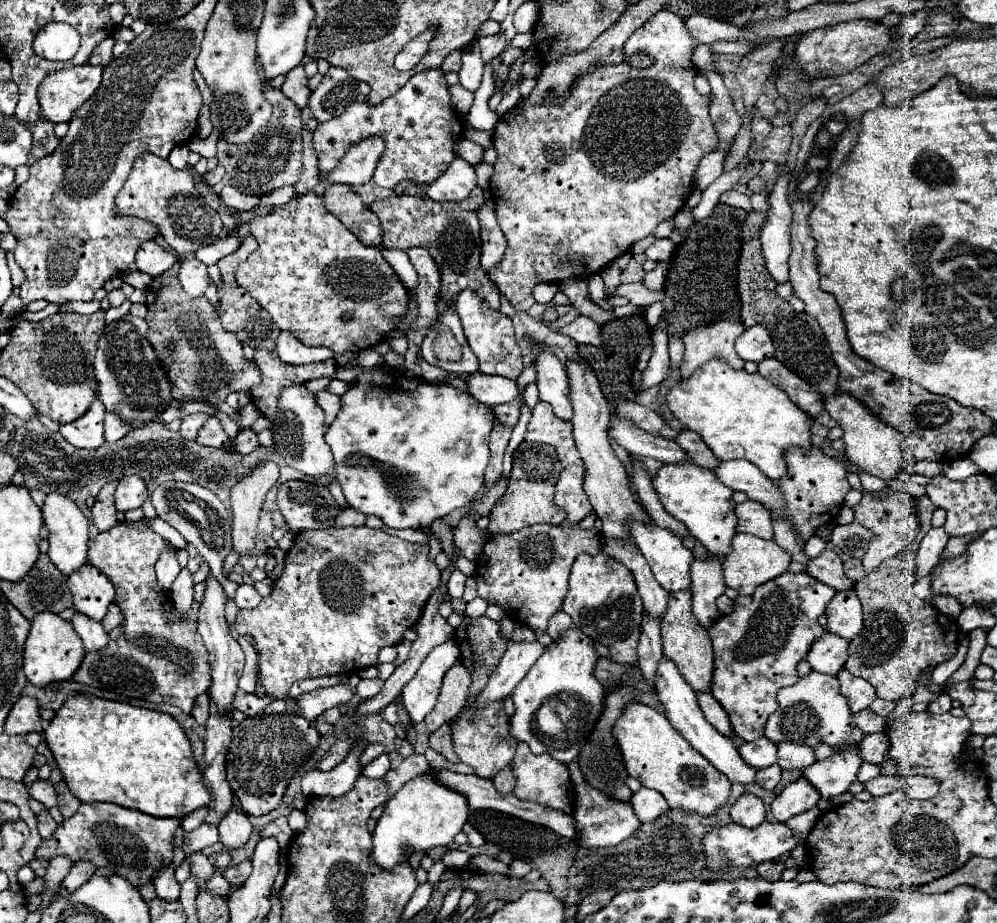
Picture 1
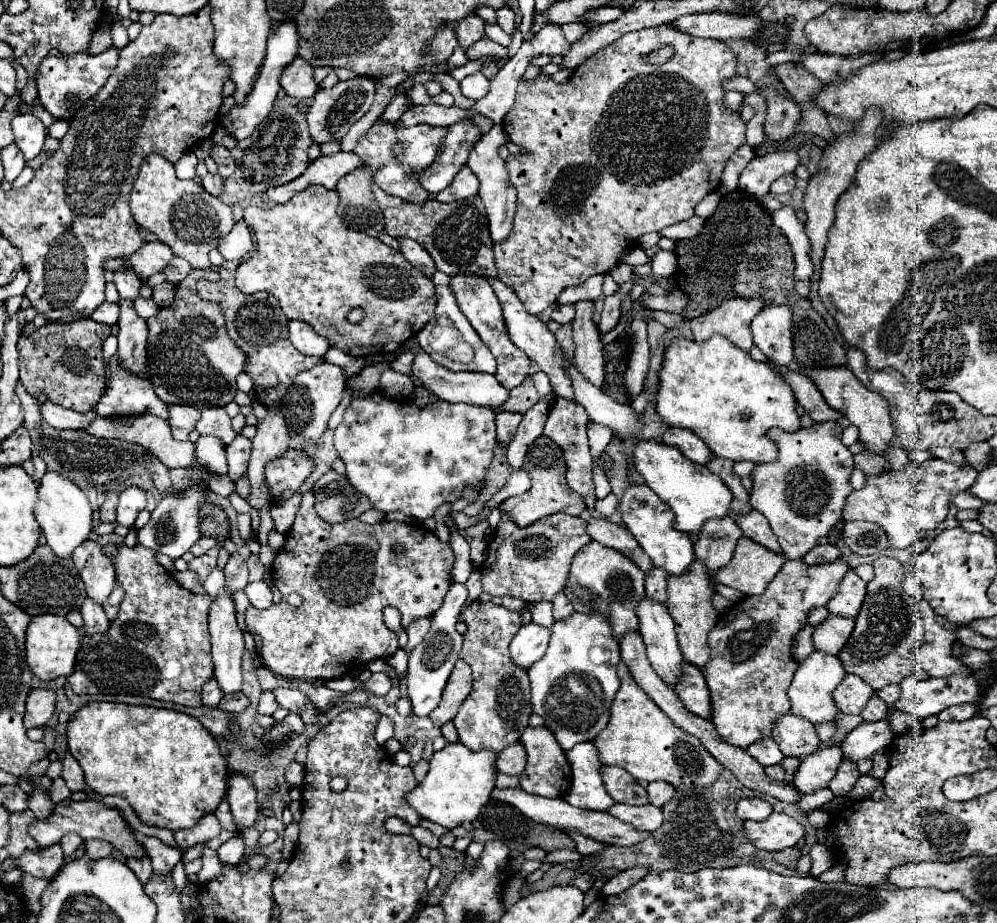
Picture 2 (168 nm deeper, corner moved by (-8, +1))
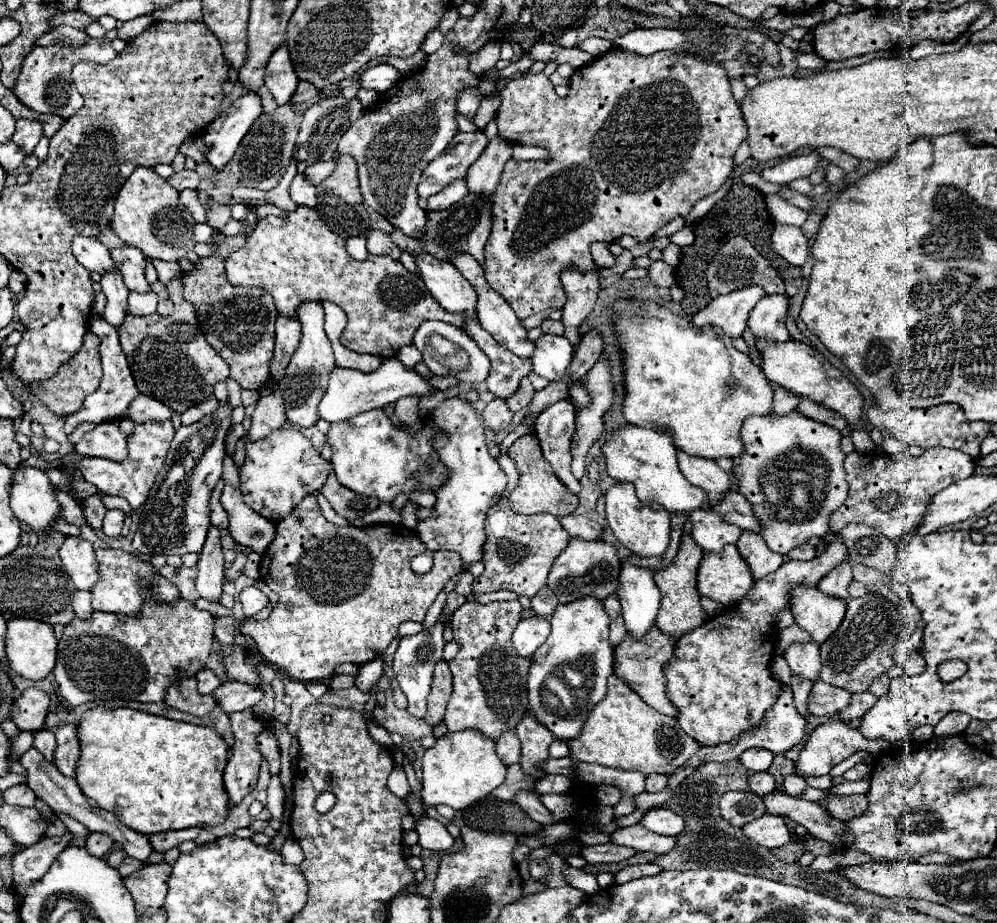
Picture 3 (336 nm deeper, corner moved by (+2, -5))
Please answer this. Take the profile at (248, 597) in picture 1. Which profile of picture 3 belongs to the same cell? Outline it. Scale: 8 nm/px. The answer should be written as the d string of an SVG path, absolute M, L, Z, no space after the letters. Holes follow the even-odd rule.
M255 586L245 588L239 598L241 598L241 604L243 604L245 616L255 616L259 610L263 610L269 604L269 598Z

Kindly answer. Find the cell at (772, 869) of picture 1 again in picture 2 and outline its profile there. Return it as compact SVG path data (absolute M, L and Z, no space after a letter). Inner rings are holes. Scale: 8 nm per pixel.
M793 846L793 848L787 848L787 850L783 850L783 852L777 852L777 854L773 854L775 856L775 860L779 862L779 864L783 864L783 866L787 866L787 868L795 868L797 866L797 862L799 862L799 858L801 858L801 850L797 848L797 846Z

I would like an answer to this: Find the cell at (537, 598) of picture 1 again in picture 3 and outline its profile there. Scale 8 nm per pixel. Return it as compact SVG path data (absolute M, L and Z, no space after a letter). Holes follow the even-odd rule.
M503 498L501 504L497 504L497 508L489 510L485 530L487 530L487 548L483 560L485 572L479 578L475 578L473 584L475 594L511 590L515 594L533 598L537 590L547 584L547 574L557 552L561 552L561 548L565 548L565 544L571 538L565 532L565 528L561 528L559 520L553 514L533 514L533 516L515 514L509 508L507 498Z

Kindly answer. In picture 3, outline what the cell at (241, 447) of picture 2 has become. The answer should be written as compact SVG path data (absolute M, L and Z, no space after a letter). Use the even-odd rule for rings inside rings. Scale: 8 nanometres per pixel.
M225 456L223 464L225 488L221 494L221 504L229 514L229 534L235 544L251 548L257 554L263 554L277 536L273 522L255 514L243 502L243 496L237 488L237 466L231 456Z

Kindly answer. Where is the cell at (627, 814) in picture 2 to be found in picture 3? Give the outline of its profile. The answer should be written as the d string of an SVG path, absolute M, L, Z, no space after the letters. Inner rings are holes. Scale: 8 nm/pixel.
M655 808L641 820L641 826L645 826L651 832L657 832L657 834L677 836L679 832L685 830L685 820L675 812L669 812L665 808Z

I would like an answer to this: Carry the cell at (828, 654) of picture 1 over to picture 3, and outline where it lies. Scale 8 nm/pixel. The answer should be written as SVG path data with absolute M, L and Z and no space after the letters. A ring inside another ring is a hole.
M795 586L789 592L789 610L795 622L807 630L817 644L823 644L843 622L847 602L827 596L815 586Z

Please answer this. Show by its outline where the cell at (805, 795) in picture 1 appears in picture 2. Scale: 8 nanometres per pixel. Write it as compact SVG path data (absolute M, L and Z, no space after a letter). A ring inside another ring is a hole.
M839 746L819 748L815 754L811 754L811 758L805 758L801 762L801 766L795 774L793 786L797 788L797 792L801 796L827 788L839 768L839 764L841 764Z

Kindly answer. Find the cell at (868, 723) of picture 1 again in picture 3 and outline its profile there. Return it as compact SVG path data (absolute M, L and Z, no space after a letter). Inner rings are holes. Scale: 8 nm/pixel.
M857 692L851 696L849 706L845 710L841 710L841 718L843 720L861 718L869 708L873 708L875 702L877 702L877 696L873 696L871 692Z

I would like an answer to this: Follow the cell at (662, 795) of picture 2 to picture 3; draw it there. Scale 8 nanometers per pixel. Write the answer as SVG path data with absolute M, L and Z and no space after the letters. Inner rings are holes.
M651 774L651 776L647 776L647 780L645 780L645 790L647 792L659 792L659 790L663 790L665 786L667 786L667 774Z

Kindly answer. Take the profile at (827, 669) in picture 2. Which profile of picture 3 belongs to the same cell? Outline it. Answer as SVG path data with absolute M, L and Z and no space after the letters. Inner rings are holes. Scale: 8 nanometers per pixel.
M793 642L785 652L783 658L787 660L789 668L793 674L809 678L809 680L817 680L817 672L821 670L821 660L819 660L819 646L813 642Z

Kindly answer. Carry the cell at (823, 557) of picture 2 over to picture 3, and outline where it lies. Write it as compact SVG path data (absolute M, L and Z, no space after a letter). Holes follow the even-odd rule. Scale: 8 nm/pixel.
M801 544L797 548L793 548L789 554L787 554L789 560L813 560L815 558L815 548L811 544Z

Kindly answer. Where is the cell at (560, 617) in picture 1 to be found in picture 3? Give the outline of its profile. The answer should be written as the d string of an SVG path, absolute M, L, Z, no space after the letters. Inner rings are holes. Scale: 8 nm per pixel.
M543 586L533 598L531 598L531 606L537 612L537 616L551 616L557 608L557 596L551 592L549 586Z

